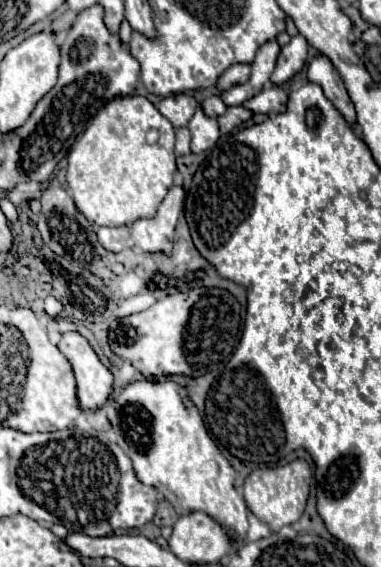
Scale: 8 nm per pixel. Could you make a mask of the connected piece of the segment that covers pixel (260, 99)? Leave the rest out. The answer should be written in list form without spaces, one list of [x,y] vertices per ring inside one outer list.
[[[277,85],[263,87],[263,91],[259,91],[257,95],[253,95],[243,103],[243,107],[251,109],[253,113],[269,113],[269,111],[281,113],[285,111],[285,105],[287,105],[287,93]]]

